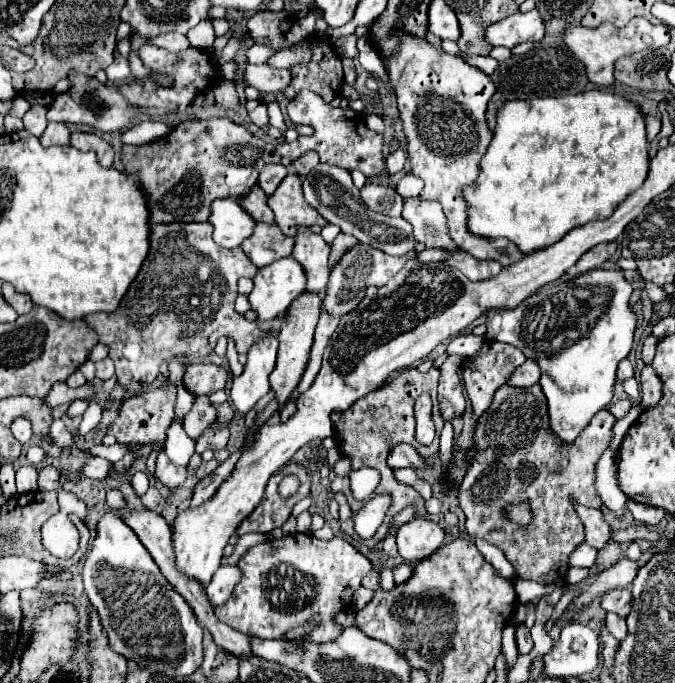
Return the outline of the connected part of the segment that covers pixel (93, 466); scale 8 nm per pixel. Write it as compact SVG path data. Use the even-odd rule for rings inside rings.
M93 456L85 465L75 473L68 476L60 476L60 484L70 481L74 484L79 482L80 476L84 475L89 478L104 478L108 475L110 462L101 457Z

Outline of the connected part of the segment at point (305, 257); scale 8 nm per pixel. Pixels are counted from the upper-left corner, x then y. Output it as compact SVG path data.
M301 226L295 236L295 248L291 254L305 270L309 294L319 294L329 282L329 244L319 234L313 234L307 226Z

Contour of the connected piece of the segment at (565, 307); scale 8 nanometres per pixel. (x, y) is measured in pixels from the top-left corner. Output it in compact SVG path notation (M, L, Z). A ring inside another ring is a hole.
M591 270L569 282L553 282L543 286L537 294L529 296L513 308L487 312L487 340L499 340L513 344L525 352L527 358L539 362L543 378L539 380L549 408L549 428L563 446L571 446L591 418L609 406L615 386L617 364L629 354L633 346L633 332L637 316L629 308L631 286L619 270Z

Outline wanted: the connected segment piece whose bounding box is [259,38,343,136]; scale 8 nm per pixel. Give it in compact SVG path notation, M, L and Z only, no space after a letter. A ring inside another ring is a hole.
M313 38L311 40L311 48L313 48L313 58L311 58L311 62L307 64L307 66L295 66L295 68L291 68L291 72L293 72L293 84L291 84L291 88L289 90L285 90L285 92L279 92L279 94L261 94L259 96L259 100L265 104L265 102L269 102L269 100L277 100L279 102L279 106L281 106L281 112L285 114L285 124L287 126L293 126L299 134L305 134L305 136L309 136L309 134L313 134L313 128L311 126L301 126L301 124L293 124L291 120L289 120L289 116L287 116L287 104L295 98L295 94L299 92L299 90L303 90L303 88L307 88L307 90L311 90L311 92L315 92L315 94L319 94L325 102L331 102L337 94L339 94L339 88L341 88L341 84L343 84L343 70L341 70L341 58L337 56L337 52L333 50L333 46L327 42L327 40L319 40L319 38Z

